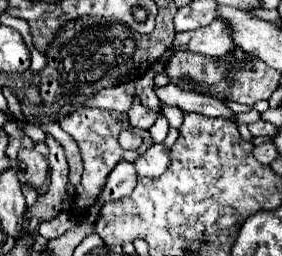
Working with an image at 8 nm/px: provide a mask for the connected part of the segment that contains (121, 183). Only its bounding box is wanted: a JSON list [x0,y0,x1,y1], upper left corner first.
[97,160,137,204]

